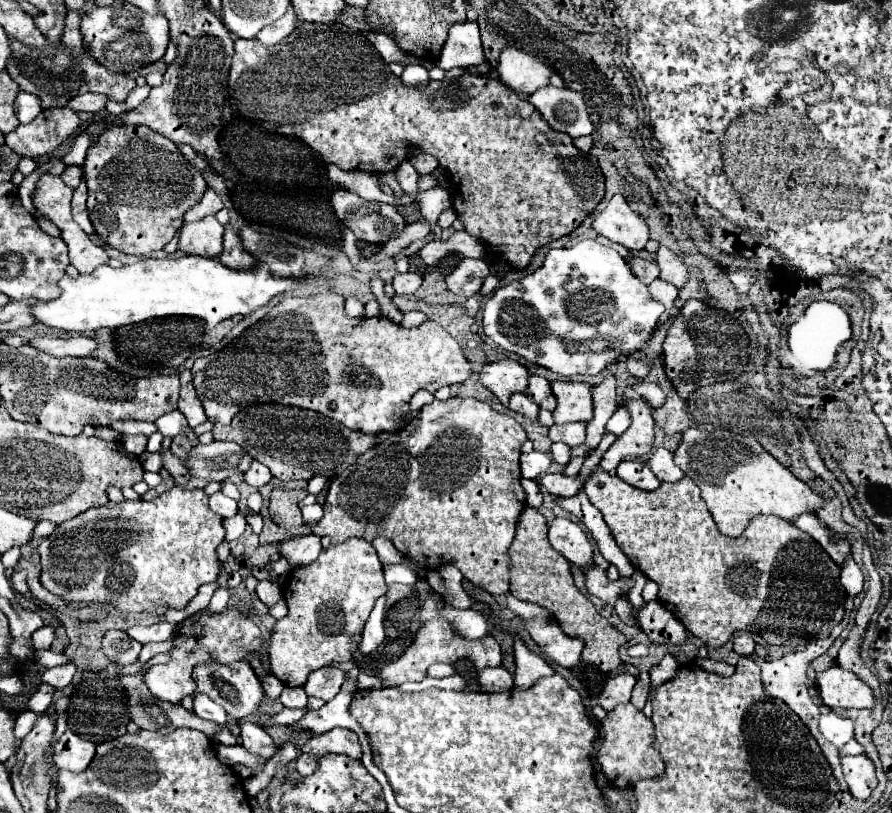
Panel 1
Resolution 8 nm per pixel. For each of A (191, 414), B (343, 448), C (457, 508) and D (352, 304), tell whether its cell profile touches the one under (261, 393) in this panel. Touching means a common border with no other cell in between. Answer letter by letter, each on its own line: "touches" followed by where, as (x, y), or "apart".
A: touches (197, 396)
B: touches (299, 407)
C: touches (403, 426)
D: touches (348, 315)

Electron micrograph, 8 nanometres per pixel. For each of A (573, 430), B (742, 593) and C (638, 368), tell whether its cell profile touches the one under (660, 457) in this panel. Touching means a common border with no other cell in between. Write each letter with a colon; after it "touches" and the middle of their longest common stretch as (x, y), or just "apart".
A: apart
B: touches (674, 481)
C: apart

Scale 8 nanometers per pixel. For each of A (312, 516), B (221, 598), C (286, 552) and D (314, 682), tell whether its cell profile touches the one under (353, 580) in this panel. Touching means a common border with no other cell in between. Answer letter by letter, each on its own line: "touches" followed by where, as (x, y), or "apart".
A: apart
B: apart
C: touches (310, 563)
D: touches (317, 669)

